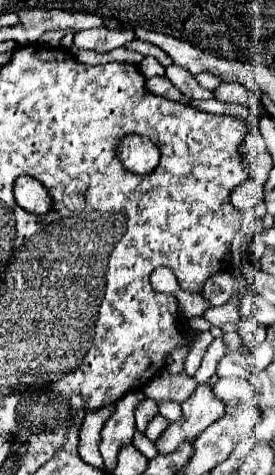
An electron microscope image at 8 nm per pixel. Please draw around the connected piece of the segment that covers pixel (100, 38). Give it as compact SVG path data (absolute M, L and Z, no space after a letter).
M88 29L88 31L80 31L74 35L74 47L78 49L92 49L92 51L112 51L116 47L122 47L130 41L134 41L134 33L132 31L110 31L110 29Z

